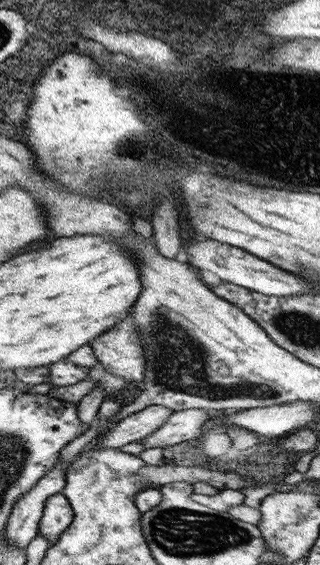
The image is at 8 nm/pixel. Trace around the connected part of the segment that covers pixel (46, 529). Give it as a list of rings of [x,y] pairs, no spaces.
[[[60,492],[46,498],[38,523],[37,534],[42,535],[49,546],[56,543],[59,534],[70,524],[73,512],[66,497]]]

